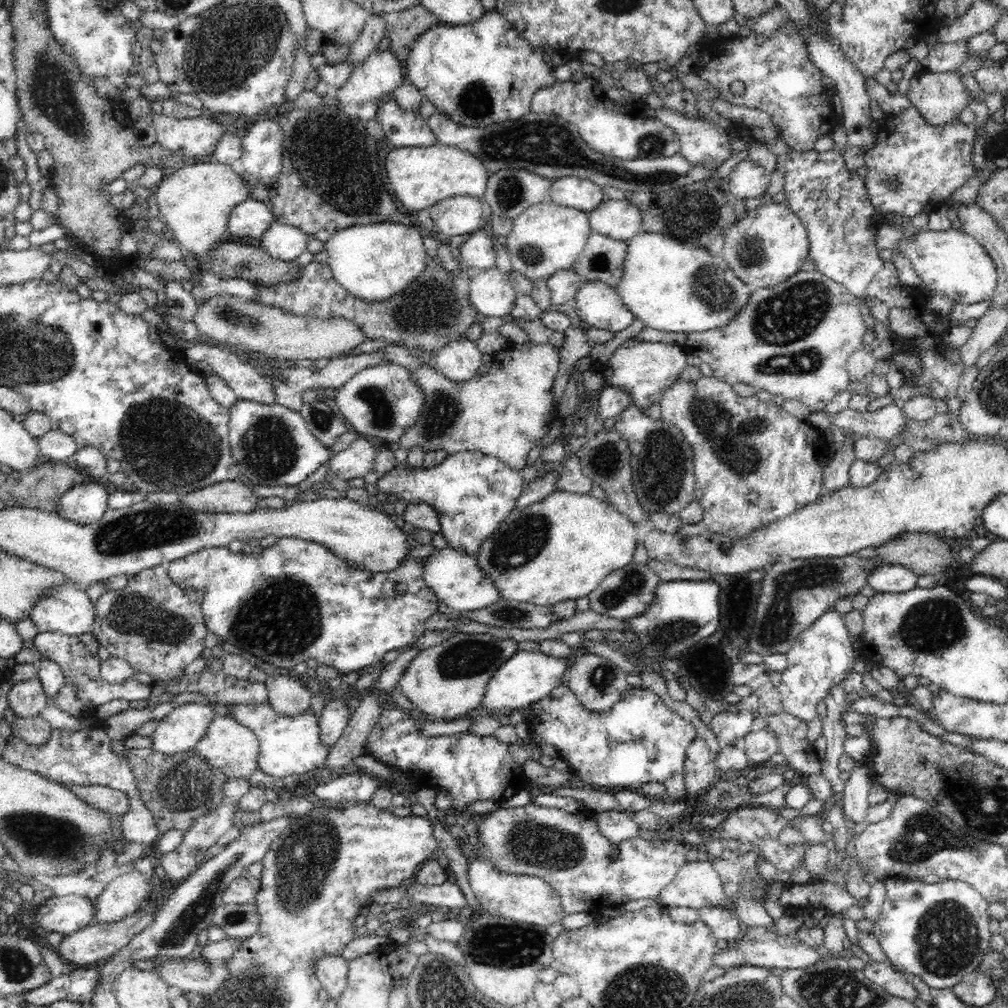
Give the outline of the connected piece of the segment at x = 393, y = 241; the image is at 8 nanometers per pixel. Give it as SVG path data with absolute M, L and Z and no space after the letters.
M390 220L380 223L355 225L335 231L325 243L327 263L336 280L356 298L366 302L382 302L400 294L425 269L427 254L424 248L426 232L417 226L395 224Z

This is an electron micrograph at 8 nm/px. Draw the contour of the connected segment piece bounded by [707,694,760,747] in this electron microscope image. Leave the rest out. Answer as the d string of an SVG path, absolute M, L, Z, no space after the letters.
M750 694L736 704L736 712L732 710L713 716L707 727L718 738L721 747L734 745L738 739L745 738L758 716L759 705L759 698L755 694Z

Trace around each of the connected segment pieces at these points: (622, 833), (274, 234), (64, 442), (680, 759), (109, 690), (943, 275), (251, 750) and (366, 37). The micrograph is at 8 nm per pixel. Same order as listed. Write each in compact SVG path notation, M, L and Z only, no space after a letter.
M602 810L594 813L600 832L614 844L620 845L628 838L638 836L640 828L636 822L622 810Z
M272 221L272 228L264 232L260 247L272 258L290 262L307 250L306 245L309 239L310 236L294 226Z
M50 429L46 434L35 439L41 456L61 464L69 463L78 450L74 438L62 431Z
M565 685L557 686L552 692L546 695L543 699L540 699L538 702L535 702L530 706L530 712L533 711L534 718L528 723L531 728L531 735L533 740L538 744L544 744L544 746L554 746L557 750L557 754L560 758L567 761L569 770L574 773L578 773L583 782L583 785L588 787L614 787L620 786L625 790L640 790L641 784L646 784L646 782L660 782L666 786L666 795L664 799L669 801L678 801L686 795L686 781L684 780L684 765L687 759L686 749L688 745L691 744L692 740L696 736L696 728L692 726L688 720L681 718L674 710L670 710L666 704L648 687L634 687L628 685L624 692L620 695L618 702L615 702L614 706L610 710L604 710L602 712L592 712L587 710L581 702L577 699L577 696Z
M40 632L33 639L36 651L42 655L42 658L53 660L60 665L64 677L66 677L66 684L72 685L76 696L80 698L85 710L83 711L80 720L90 719L98 710L98 707L112 702L112 700L128 700L133 702L136 700L147 700L150 686L138 682L134 678L124 680L119 684L113 685L102 679L100 674L101 660L96 655L90 655L79 636L68 636L66 634L59 634L54 632Z
M954 228L946 231L922 229L900 252L908 258L925 289L956 302L976 304L989 300L997 285L997 270L985 248L976 240Z
M216 716L206 729L204 736L195 744L194 749L204 757L208 764L220 769L227 777L248 779L255 770L259 769L257 763L259 740L257 736L231 717Z
M369 15L359 37L349 46L350 52L346 61L359 65L372 51L377 50L380 40L385 36L386 25L388 24L382 19L382 15Z

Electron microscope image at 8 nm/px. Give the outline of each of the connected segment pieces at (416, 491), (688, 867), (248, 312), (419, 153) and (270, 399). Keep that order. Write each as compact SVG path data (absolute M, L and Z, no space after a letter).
M462 451L448 455L440 464L432 468L422 466L414 469L408 466L406 461L397 462L390 472L380 476L376 485L379 491L384 492L389 498L394 495L395 498L405 500L408 505L416 505L418 502L429 504L438 513L440 531L449 546L475 556L480 545L498 530L500 522L514 510L516 500L520 498L525 483L519 470L508 467L499 458L480 451Z
M711 861L687 862L672 882L658 894L655 904L666 909L713 907L723 905L724 886Z
M227 294L215 295L205 300L198 306L192 320L196 323L201 337L205 336L224 346L235 346L240 350L258 352L278 360L332 360L365 341L361 328L349 320L288 314L277 306L264 306L253 300Z
M434 143L430 146L394 148L384 162L392 196L408 211L424 210L451 196L483 198L489 173L470 152L456 146Z
M198 340L185 345L184 350L185 353L182 356L186 356L186 362L195 364L199 360L205 360L212 367L214 375L224 380L234 390L238 399L262 404L266 403L268 405L276 403L276 395L272 385L269 384L270 381L264 379L262 369L257 364L248 362L234 353L226 352L224 347L212 346L212 344L205 344Z

